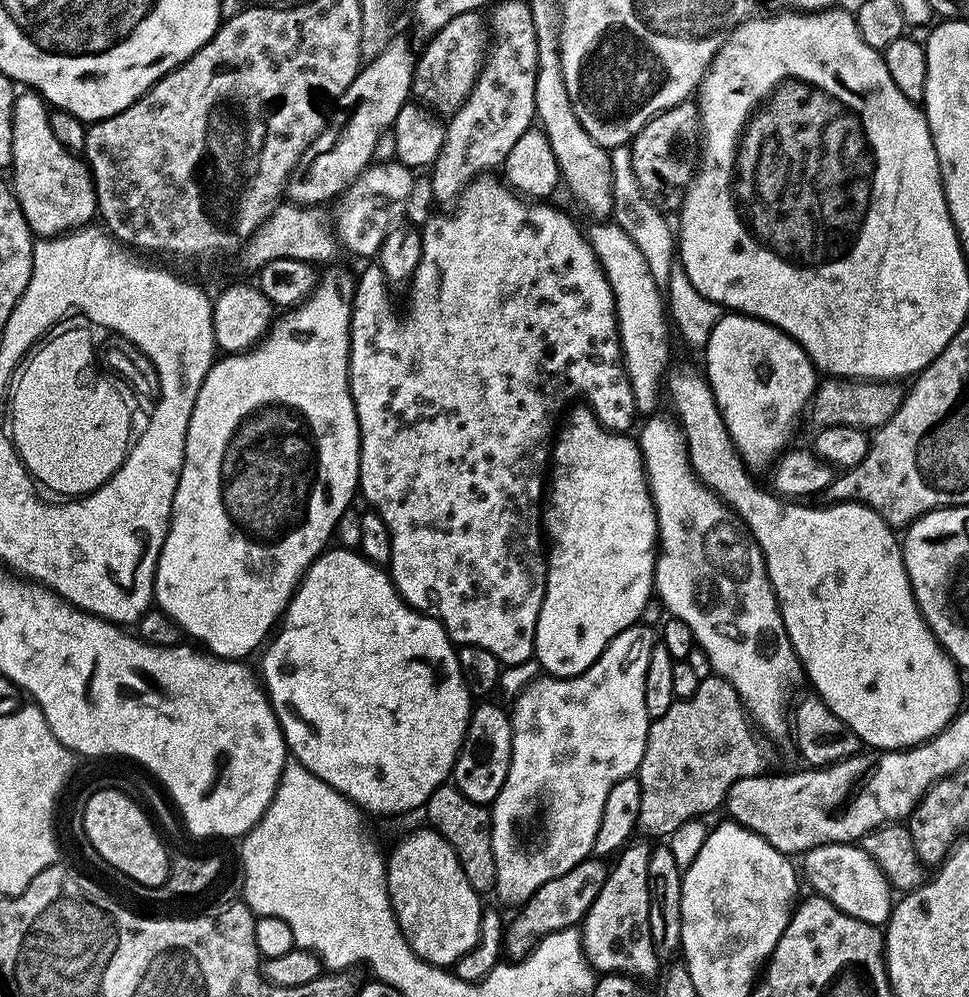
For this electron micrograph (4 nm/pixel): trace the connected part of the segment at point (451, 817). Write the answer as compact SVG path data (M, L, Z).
M445 786L428 799L426 813L431 831L442 837L454 850L458 862L462 866L462 874L466 874L466 882L474 886L481 894L495 893L498 878L498 862L494 862L494 842L492 841L492 814L485 805L470 802L466 794L462 794L455 786Z

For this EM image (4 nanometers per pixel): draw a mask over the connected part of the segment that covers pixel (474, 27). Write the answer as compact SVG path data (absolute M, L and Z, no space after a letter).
M479 11L462 14L431 37L432 45L419 57L416 66L414 96L425 108L444 118L456 115L470 98L479 82L490 52L490 32L484 29L483 15Z

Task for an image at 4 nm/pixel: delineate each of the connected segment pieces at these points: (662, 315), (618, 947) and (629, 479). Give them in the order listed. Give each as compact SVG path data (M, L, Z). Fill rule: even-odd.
M600 222L590 232L590 243L596 251L600 265L608 276L610 286L614 290L616 299L616 319L620 322L620 346L624 349L624 367L628 370L628 378L634 390L634 402L637 413L652 412L660 404L660 386L665 385L668 372L668 359L672 356L672 348L668 345L668 328L670 320L666 309L666 302L662 291L654 282L651 274L651 263L649 258L644 257L644 252L639 248L637 241L627 236L615 222Z
M648 844L629 845L611 869L606 886L582 924L584 953L593 969L605 975L631 975L652 979L662 967L650 935L650 858L653 847Z
M587 406L581 408L573 407L558 439L554 444L555 467L550 472L550 503L546 508L546 536L550 541L550 555L548 556L548 589L542 606L542 614L538 618L538 630L536 631L536 655L541 669L549 677L557 680L569 680L580 676L628 628L637 627L641 623L640 615L648 608L648 603L654 600L654 589L656 587L656 557L658 555L658 535L660 527L656 522L656 505L652 502L652 492L648 487L648 476L644 471L644 456L640 452L639 443L631 435L617 434L608 431L600 424L596 413Z

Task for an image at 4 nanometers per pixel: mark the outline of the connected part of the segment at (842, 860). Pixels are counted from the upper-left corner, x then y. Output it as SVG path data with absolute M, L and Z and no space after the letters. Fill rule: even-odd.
M823 844L821 848L815 848L812 852L807 853L803 857L804 872L802 868L802 876L812 883L812 892L815 895L824 897L838 910L842 910L850 918L858 918L858 922L866 922L877 926L887 925L892 919L894 911L894 889L888 883L887 878L882 874L875 862L872 861L872 856L866 854L863 847L856 844Z

